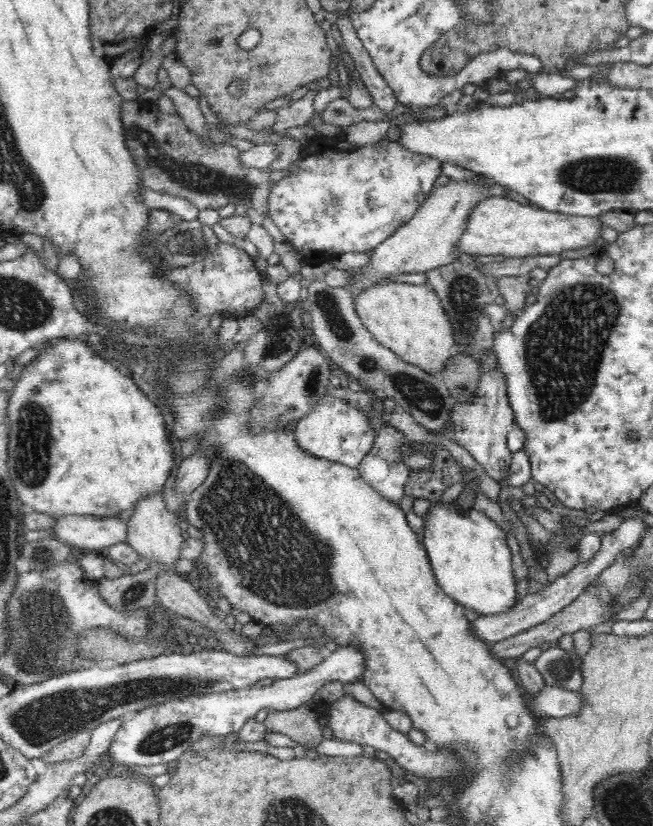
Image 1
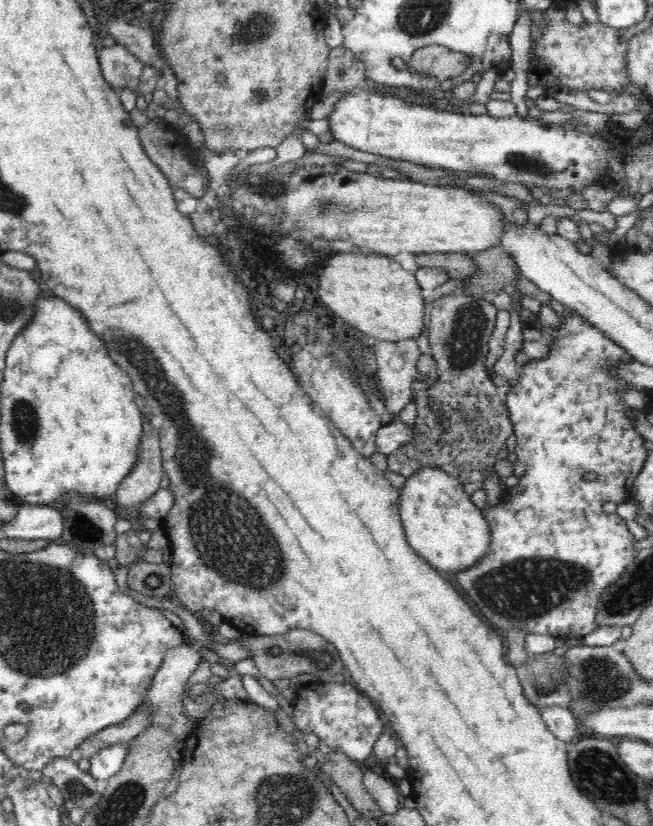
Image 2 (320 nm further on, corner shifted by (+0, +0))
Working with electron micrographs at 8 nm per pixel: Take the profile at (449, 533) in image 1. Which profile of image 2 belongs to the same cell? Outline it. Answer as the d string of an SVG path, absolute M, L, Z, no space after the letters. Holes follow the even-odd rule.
M428 465L421 467L406 478L397 504L407 542L436 570L456 574L488 552L491 537L486 517L450 473Z

